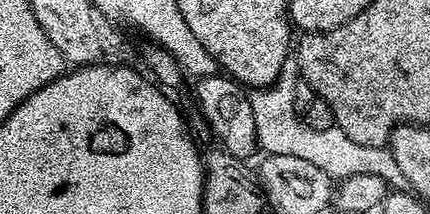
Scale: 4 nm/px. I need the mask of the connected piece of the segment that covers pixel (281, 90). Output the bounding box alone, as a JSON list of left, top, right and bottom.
[251,57,407,189]

